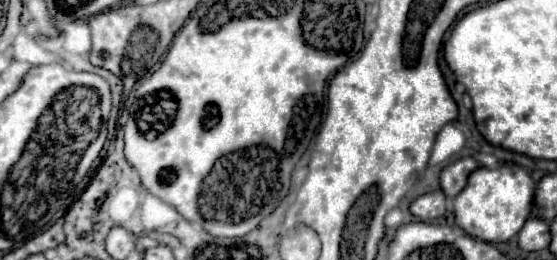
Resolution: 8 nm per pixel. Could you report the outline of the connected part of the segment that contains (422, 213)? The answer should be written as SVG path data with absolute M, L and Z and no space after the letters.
M440 190L432 194L424 194L410 204L410 212L422 222L432 222L434 218L446 212L446 198Z

